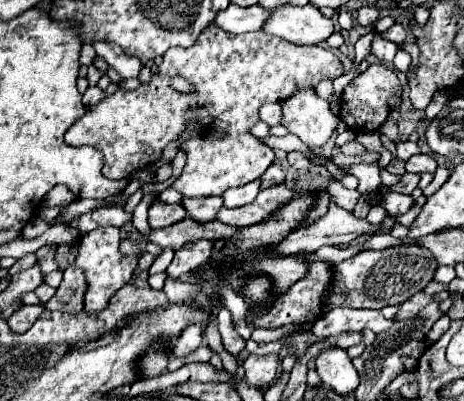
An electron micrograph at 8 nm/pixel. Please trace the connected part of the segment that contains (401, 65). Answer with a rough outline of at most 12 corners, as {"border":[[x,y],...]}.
{"border":[[403,49],[395,55],[393,65],[405,75],[411,65],[411,55]]}

